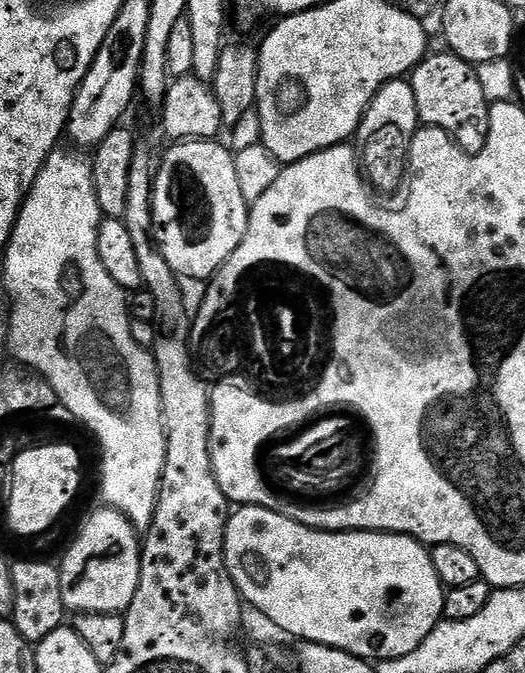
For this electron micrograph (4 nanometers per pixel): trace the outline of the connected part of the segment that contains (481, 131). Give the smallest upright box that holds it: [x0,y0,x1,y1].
[410,50,490,154]

